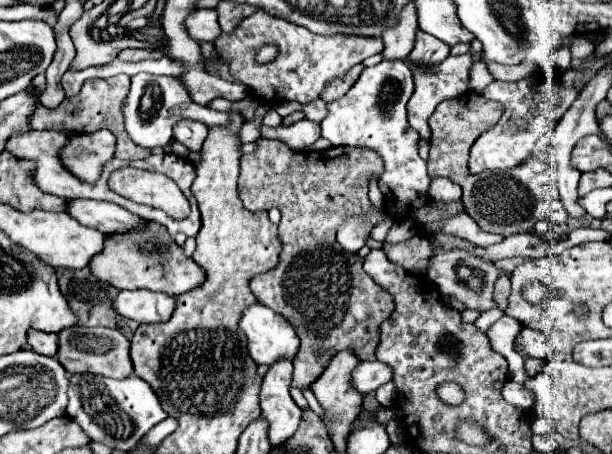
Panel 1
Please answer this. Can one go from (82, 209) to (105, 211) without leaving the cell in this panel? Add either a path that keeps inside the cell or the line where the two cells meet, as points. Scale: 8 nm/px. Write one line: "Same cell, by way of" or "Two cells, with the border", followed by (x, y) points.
Same cell, by way of (94, 209)

